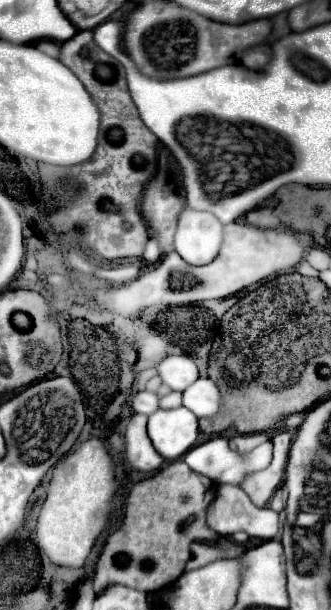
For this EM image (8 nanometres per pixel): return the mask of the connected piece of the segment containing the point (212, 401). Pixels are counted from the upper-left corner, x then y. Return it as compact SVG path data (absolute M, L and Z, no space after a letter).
M198 378L182 392L182 404L198 418L210 418L218 414L220 408L218 386L210 378Z

